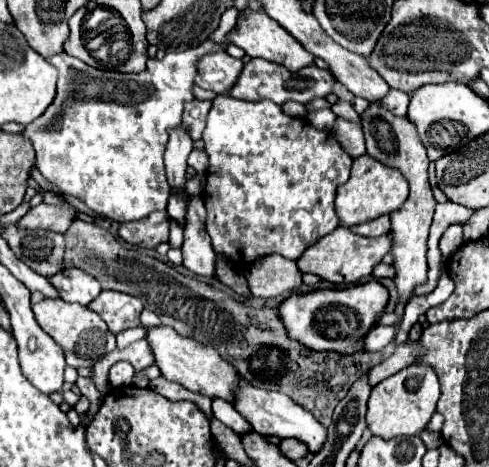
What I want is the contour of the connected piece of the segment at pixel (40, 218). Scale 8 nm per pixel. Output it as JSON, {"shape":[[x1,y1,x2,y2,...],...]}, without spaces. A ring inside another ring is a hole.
{"shape":[[40,203,32,207,18,223,26,229,50,229,56,233,66,233,70,223,76,219,76,207,72,205,48,205]]}

